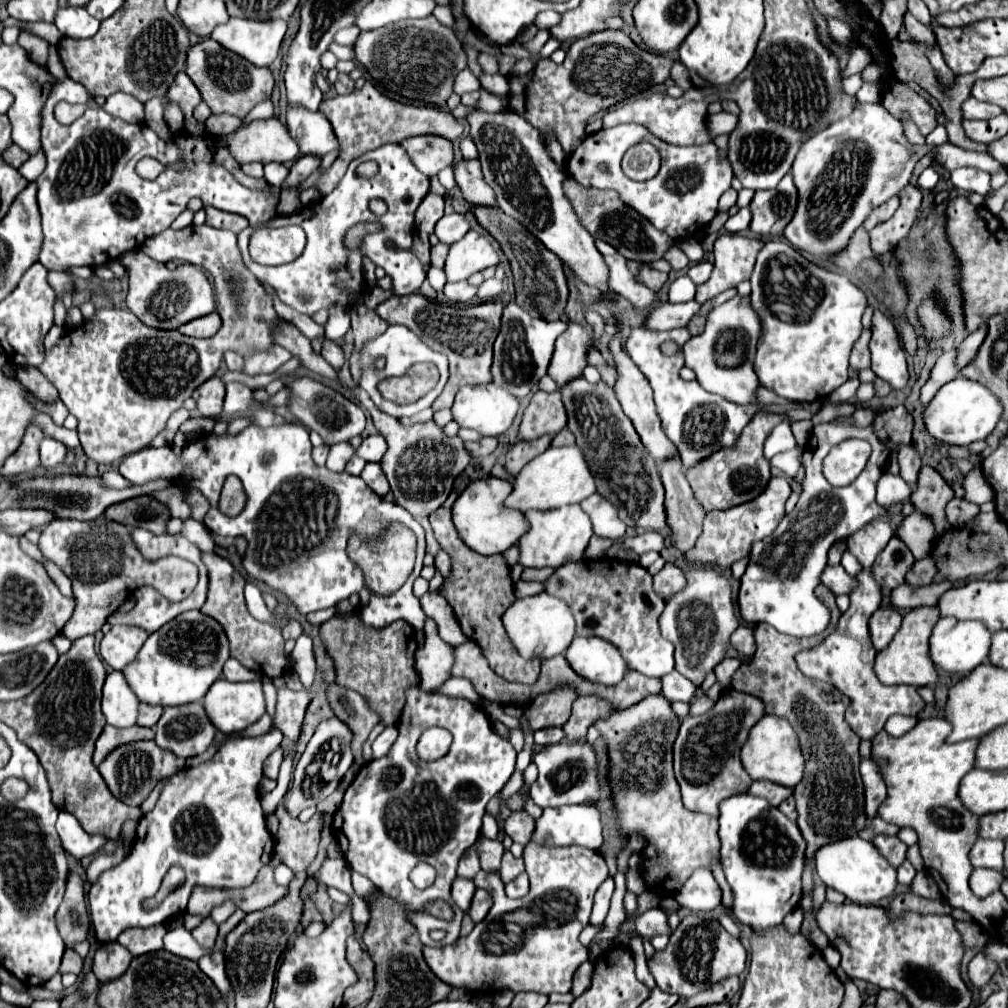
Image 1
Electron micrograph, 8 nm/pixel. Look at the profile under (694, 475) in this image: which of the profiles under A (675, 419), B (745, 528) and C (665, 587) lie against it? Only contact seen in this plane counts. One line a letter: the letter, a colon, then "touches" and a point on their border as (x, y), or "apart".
A: touches (724, 447)
B: touches (743, 503)
C: apart

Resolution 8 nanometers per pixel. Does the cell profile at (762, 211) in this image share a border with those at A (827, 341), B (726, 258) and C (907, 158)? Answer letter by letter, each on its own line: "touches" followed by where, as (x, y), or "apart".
A: touches (773, 235)
B: touches (756, 236)
C: touches (796, 202)

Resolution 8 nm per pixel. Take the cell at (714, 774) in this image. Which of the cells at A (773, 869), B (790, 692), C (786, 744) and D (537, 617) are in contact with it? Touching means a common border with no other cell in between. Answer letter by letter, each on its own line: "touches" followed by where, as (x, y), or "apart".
A: touches (727, 798)
B: touches (752, 695)
C: touches (743, 745)
D: apart

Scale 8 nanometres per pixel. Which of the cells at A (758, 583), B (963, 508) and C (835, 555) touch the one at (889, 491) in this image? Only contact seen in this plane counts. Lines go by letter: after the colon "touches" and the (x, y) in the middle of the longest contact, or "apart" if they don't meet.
A: touches (875, 491)
B: apart
C: apart

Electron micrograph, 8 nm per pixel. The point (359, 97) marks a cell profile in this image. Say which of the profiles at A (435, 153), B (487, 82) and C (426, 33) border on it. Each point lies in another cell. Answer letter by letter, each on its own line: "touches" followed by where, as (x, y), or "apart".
A: touches (427, 134)
B: apart
C: touches (412, 102)

